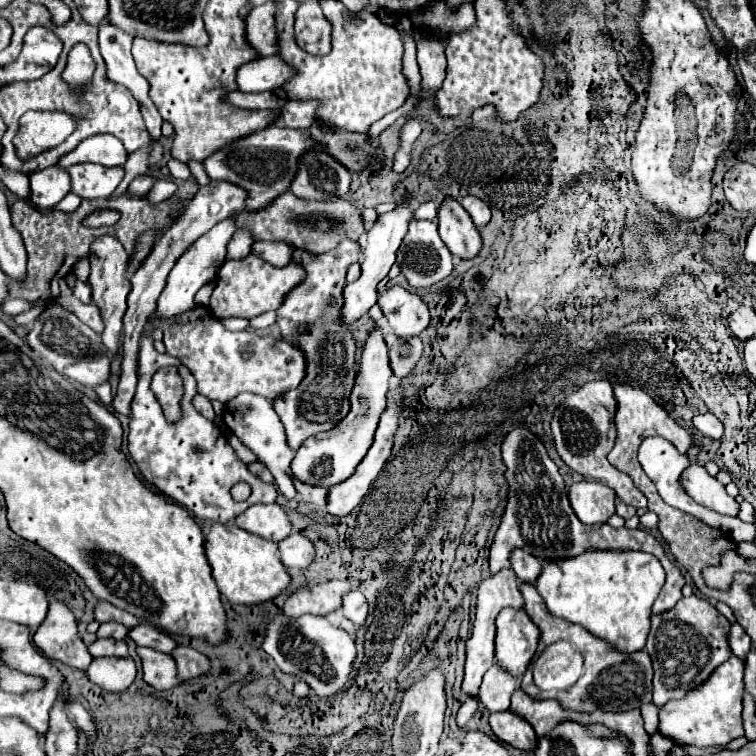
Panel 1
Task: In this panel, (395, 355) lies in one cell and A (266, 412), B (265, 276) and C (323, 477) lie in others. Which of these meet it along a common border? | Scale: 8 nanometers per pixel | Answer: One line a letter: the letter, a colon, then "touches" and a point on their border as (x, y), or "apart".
A: apart
B: apart
C: touches (388, 354)

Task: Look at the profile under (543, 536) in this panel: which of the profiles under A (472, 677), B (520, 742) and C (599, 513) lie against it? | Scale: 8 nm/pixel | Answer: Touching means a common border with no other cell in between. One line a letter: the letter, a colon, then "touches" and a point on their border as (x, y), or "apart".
A: touches (500, 569)
B: apart
C: touches (576, 514)

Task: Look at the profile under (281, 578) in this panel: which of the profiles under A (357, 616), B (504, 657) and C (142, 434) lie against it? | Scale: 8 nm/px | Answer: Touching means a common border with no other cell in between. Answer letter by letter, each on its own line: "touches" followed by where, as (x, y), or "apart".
A: apart
B: apart
C: touches (221, 522)

